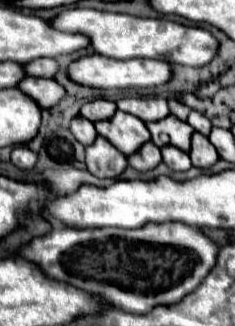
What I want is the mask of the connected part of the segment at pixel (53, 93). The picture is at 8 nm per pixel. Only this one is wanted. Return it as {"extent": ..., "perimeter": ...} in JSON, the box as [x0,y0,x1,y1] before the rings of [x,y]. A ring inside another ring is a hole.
{"extent":[19,77,65,107],"perimeter":[[[25,77],[21,81],[19,89],[23,93],[29,93],[35,101],[39,101],[41,107],[53,107],[65,97],[65,87],[59,85],[55,79],[43,79],[43,77]]]}

